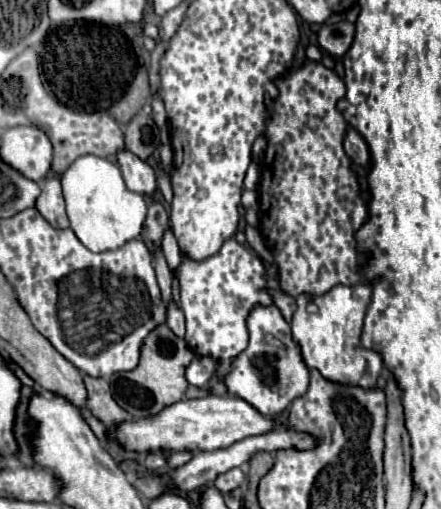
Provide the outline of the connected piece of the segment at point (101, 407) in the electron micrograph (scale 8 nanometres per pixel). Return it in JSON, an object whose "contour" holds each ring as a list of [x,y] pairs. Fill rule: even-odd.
{"contour":[[[82,373],[88,397],[86,397],[86,407],[88,411],[102,421],[106,427],[112,427],[124,419],[130,419],[130,415],[116,405],[112,395],[108,395],[108,381],[102,377],[90,377]]]}

